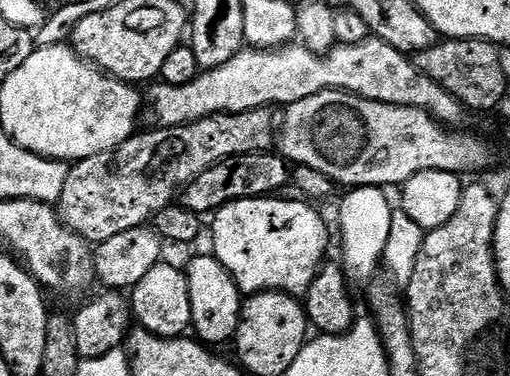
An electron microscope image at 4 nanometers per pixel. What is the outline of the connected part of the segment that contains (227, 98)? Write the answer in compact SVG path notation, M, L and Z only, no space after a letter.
M374 37L357 45L336 45L327 55L315 55L302 45L288 45L274 51L244 49L237 57L225 61L225 65L204 70L193 81L189 81L189 85L170 87L169 84L160 82L155 86L145 95L145 115L155 122L152 124L156 128L179 127L182 123L192 123L210 115L236 115L246 111L271 109L274 108L274 103L296 103L322 91L347 91L351 95L360 95L363 99L381 101L394 107L416 107L427 111L444 125L459 125L455 123L461 122L465 114L463 104L454 99L444 87L437 85L437 81L429 81L429 77L418 71L408 56Z

